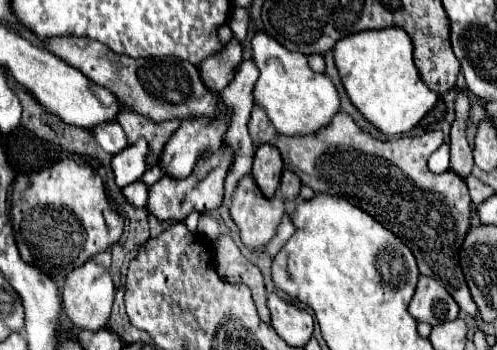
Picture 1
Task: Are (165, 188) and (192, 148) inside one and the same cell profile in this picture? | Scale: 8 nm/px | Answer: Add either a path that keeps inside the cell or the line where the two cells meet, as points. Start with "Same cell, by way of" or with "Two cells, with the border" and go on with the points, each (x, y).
Two cells, with the border (164, 175), (175, 180), (188, 178), (195, 171), (197, 164), (206, 155), (214, 154), (222, 147)

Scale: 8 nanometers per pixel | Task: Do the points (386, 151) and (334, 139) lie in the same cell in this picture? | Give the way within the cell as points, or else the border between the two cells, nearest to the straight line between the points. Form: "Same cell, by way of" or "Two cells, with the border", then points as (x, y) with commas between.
Same cell, by way of (360, 146)

